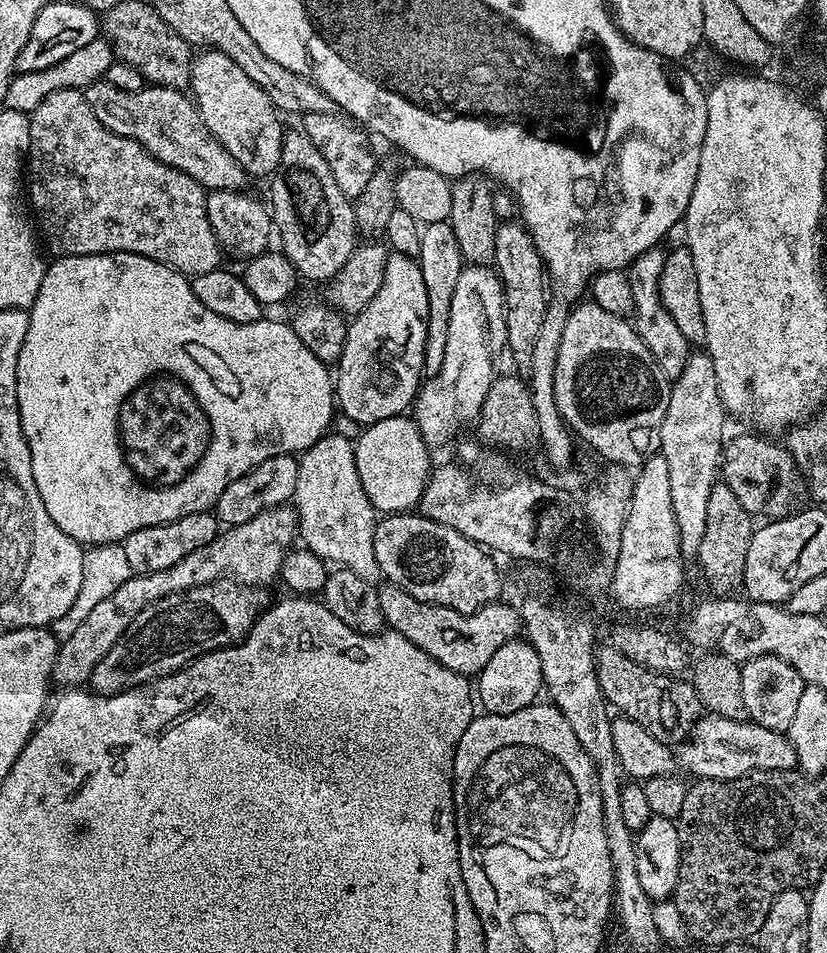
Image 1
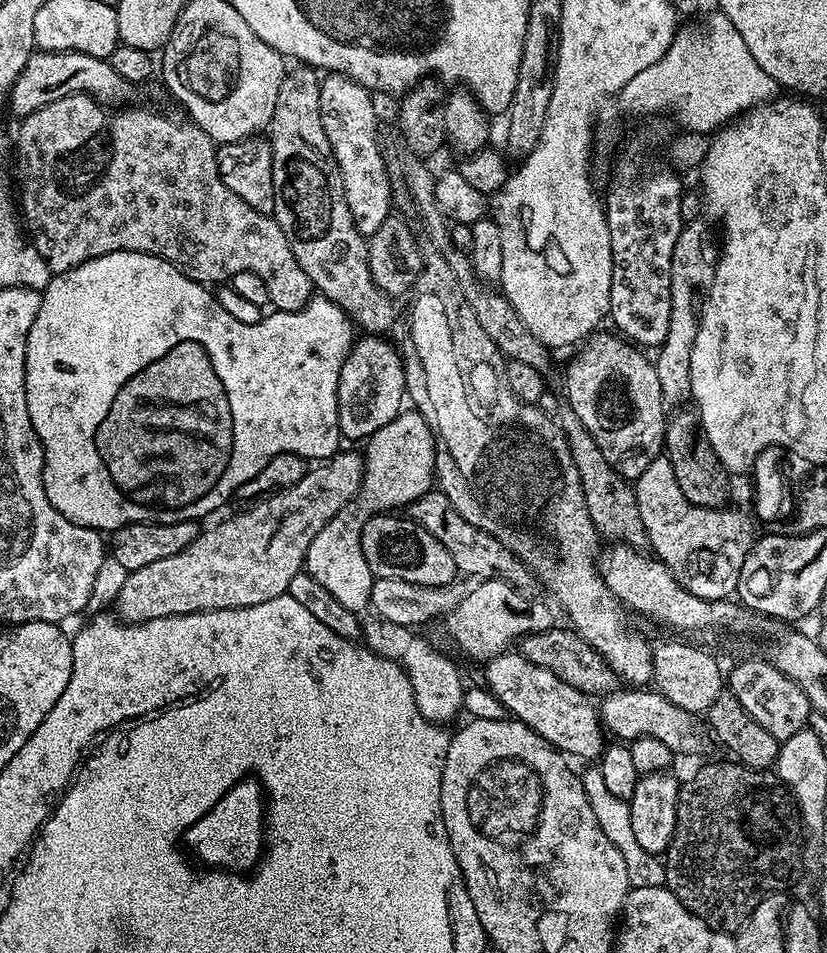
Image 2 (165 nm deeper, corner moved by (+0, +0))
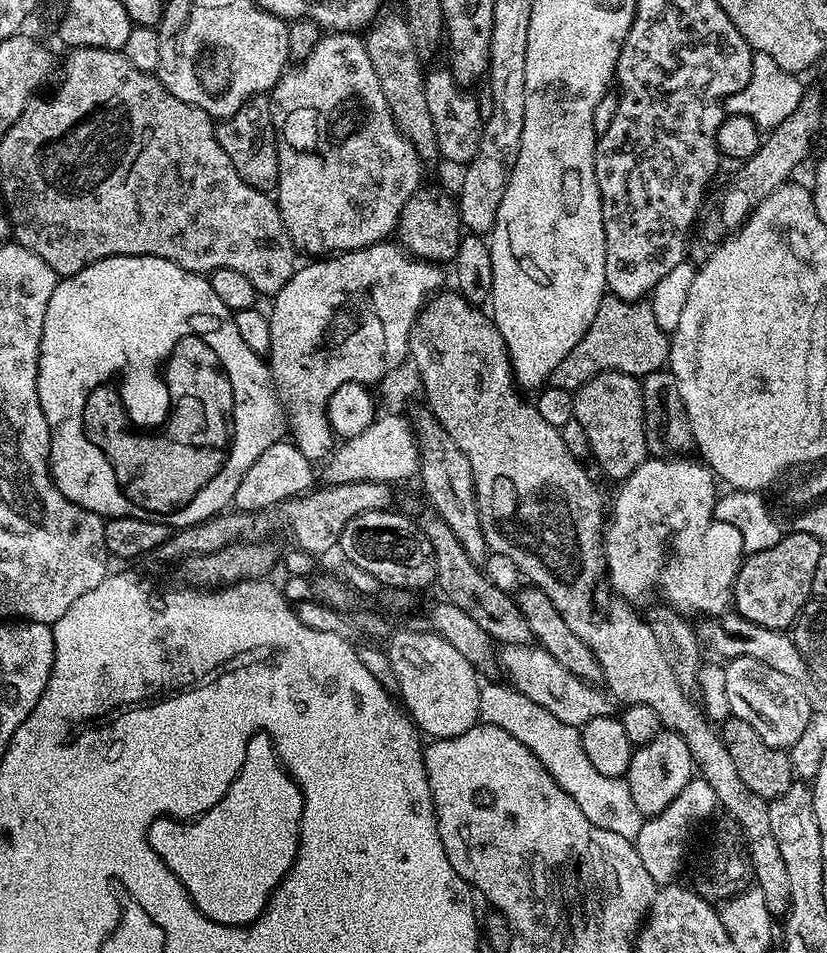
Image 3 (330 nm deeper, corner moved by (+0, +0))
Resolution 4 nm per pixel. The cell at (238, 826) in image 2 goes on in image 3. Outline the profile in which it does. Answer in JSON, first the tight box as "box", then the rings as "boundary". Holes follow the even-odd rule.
{"box":[157,732,304,927],"boundary":[[[258,732],[252,736],[250,742],[246,746],[246,754],[240,762],[240,772],[234,778],[234,782],[230,786],[230,790],[226,790],[226,794],[220,799],[214,807],[208,812],[203,812],[201,816],[189,819],[187,822],[175,819],[171,816],[160,816],[157,820],[160,824],[164,824],[164,852],[159,852],[158,858],[162,858],[162,862],[168,860],[168,852],[172,852],[172,848],[168,848],[168,844],[184,844],[184,848],[190,848],[188,844],[192,844],[192,890],[188,896],[200,898],[200,904],[196,908],[199,909],[204,916],[211,918],[222,925],[234,925],[236,927],[244,927],[252,924],[264,912],[265,906],[268,904],[269,897],[272,896],[273,890],[281,883],[286,873],[292,868],[293,862],[296,860],[297,851],[300,849],[300,824],[302,816],[302,806],[304,805],[304,796],[301,794],[300,787],[297,786],[295,780],[288,773],[288,769],[280,763],[273,746],[272,738],[268,733]]]}

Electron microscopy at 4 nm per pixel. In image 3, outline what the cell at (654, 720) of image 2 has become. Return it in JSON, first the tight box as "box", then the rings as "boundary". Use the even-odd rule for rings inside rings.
{"box":[499,644,613,729],"boundary":[[[506,644],[499,649],[499,652],[500,664],[508,675],[507,683],[525,695],[530,702],[545,707],[550,714],[554,714],[562,722],[581,729],[586,722],[590,722],[590,718],[613,715],[613,701],[603,691],[600,693],[598,690],[600,688],[595,683],[588,683],[568,672],[545,647],[532,644]]]}

